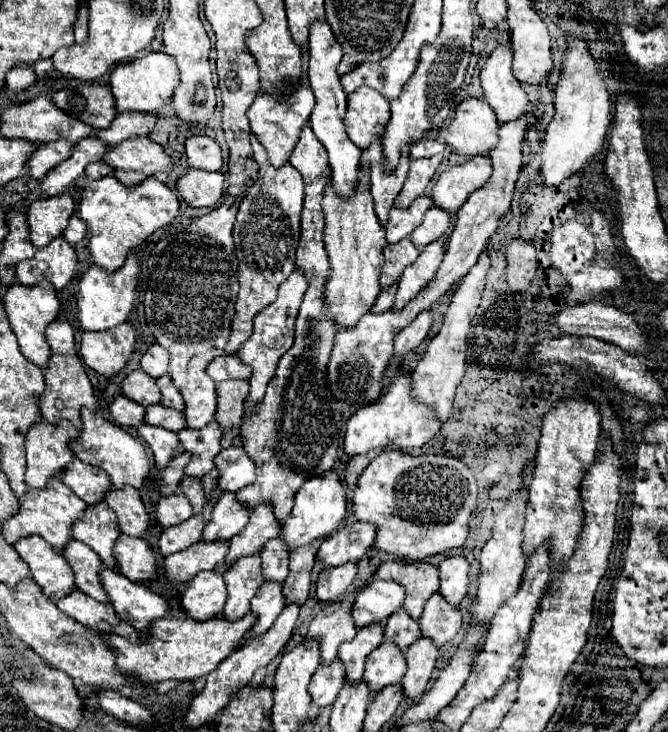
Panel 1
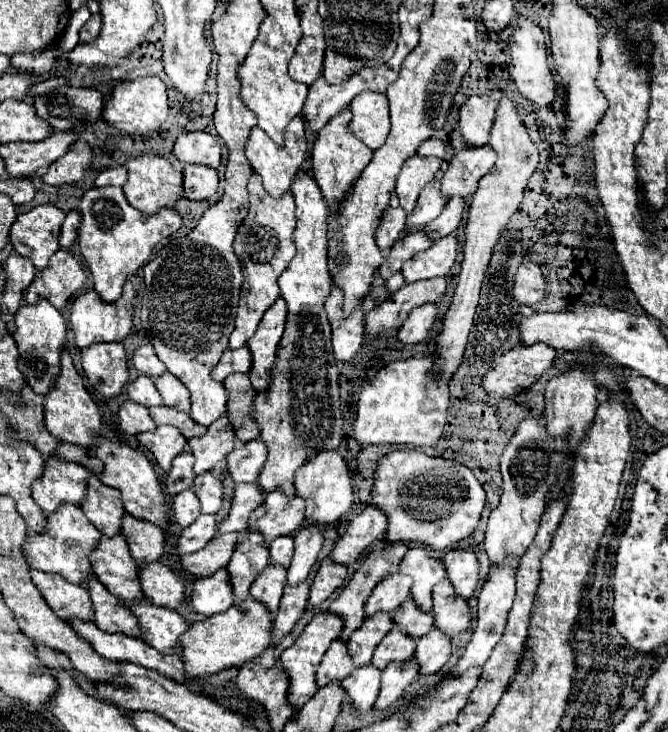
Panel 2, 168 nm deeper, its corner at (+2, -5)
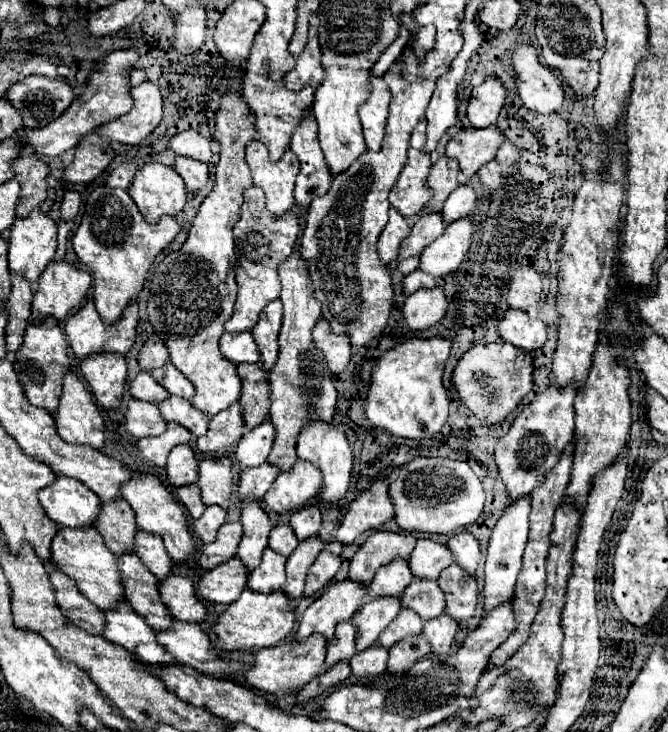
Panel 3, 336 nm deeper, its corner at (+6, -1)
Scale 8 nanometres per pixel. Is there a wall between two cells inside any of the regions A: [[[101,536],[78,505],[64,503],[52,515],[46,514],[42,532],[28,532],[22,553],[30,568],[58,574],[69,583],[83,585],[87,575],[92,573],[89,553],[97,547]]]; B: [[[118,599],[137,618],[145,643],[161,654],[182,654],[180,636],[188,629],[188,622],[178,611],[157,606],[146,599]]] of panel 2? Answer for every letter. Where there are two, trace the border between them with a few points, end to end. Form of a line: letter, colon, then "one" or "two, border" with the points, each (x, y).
A: one
B: one

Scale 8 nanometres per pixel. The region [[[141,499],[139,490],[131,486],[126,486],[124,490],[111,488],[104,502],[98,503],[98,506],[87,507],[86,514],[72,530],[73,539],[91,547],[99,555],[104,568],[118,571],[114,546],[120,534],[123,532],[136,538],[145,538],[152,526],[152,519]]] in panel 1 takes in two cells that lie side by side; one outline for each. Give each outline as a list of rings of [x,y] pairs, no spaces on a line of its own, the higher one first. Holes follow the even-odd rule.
[[[126,486],[124,490],[111,488],[104,500],[115,511],[119,529],[136,538],[145,538],[152,526],[152,519],[141,499],[139,490]]]
[[[107,502],[88,506],[84,517],[72,530],[73,539],[91,547],[99,555],[104,568],[115,571],[118,568],[114,546],[121,533],[115,511]]]

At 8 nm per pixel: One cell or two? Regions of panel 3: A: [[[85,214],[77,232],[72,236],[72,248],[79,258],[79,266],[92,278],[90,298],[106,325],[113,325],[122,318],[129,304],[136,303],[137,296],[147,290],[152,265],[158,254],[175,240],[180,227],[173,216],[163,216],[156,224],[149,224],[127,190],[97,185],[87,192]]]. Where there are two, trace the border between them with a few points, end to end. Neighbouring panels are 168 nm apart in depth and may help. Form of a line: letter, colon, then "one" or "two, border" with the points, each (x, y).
A: one

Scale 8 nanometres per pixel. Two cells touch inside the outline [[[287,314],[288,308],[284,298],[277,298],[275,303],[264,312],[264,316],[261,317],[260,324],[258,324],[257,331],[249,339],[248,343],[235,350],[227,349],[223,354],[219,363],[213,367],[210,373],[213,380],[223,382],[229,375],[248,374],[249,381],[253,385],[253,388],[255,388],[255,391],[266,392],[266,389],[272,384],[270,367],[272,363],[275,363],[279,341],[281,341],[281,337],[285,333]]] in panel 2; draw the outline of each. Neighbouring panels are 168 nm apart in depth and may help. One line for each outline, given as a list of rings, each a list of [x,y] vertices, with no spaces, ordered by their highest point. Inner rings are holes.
[[[277,298],[264,312],[257,331],[246,343],[252,359],[251,370],[248,372],[249,381],[256,392],[266,392],[272,384],[270,367],[275,363],[279,341],[285,333],[287,314],[284,298]]]
[[[246,345],[235,350],[227,349],[219,363],[213,367],[210,375],[213,380],[223,382],[229,375],[248,374],[251,364],[251,351]]]

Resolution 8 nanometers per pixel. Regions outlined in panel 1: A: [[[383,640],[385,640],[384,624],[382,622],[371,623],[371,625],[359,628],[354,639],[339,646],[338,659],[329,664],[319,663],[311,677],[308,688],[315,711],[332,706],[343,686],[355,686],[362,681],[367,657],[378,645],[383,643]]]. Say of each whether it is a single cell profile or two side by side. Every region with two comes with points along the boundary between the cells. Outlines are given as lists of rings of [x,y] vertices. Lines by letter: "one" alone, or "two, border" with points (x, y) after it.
A: two, border (338, 657), (345, 669), (346, 679), (343, 683), (344, 685)

